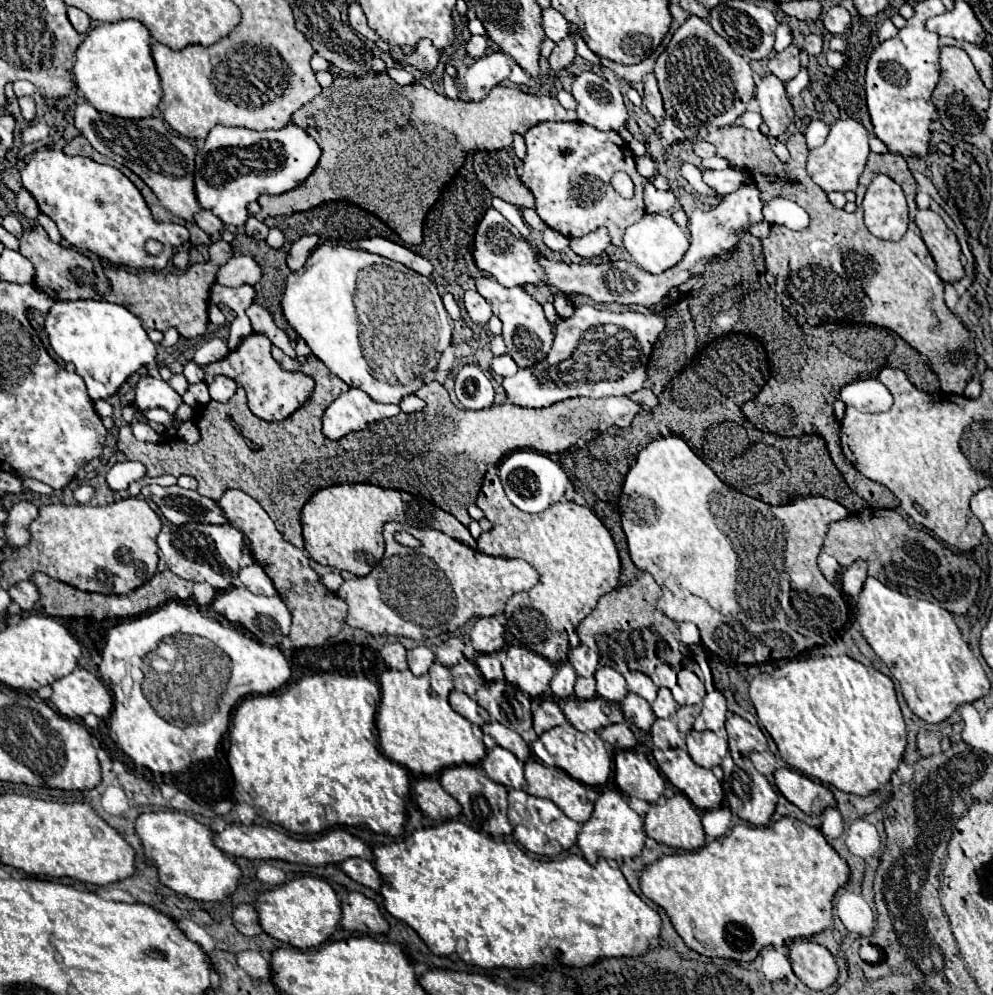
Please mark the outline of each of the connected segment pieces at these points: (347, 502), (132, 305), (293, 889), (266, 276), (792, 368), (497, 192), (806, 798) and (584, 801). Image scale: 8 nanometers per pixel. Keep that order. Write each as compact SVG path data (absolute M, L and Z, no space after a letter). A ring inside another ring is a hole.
M336 484L318 490L302 508L300 522L304 530L306 550L318 564L328 564L338 570L352 572L356 576L366 576L382 558L382 526L386 522L398 520L414 528L434 528L446 536L476 548L476 540L464 524L460 524L452 514L434 506L426 498L416 498L408 492L388 490L374 484Z
M36 226L24 230L20 236L20 254L34 264L34 286L40 288L52 300L106 300L122 304L142 320L146 330L166 330L174 326L180 336L196 338L206 332L208 326L208 294L216 282L216 272L230 258L230 244L216 240L208 246L210 260L204 264L192 264L184 274L160 272L160 270L132 270L124 266L112 266L112 278L104 274L98 258L78 252L62 244L54 244L44 228Z
M300 876L286 884L276 886L274 890L258 894L254 900L254 908L258 912L260 926L268 936L284 944L290 944L298 950L322 944L338 928L342 914L340 900L332 890L332 886L326 880L314 876Z
M246 234L236 236L236 240L232 242L232 250L234 254L250 254L260 264L262 280L254 286L256 290L254 302L264 306L272 314L276 326L282 328L292 338L292 342L296 342L298 334L288 324L288 320L284 320L284 314L282 314L286 276L290 274L290 268L286 266L286 256L288 256L286 250L284 248L274 250L266 242L254 242Z
M744 232L738 240L738 246L734 248L730 258L716 258L708 264L704 270L706 286L696 298L686 298L676 302L672 314L668 316L666 330L660 334L654 352L650 356L648 364L648 380L652 382L654 394L660 394L664 386L684 370L686 364L692 362L692 356L696 356L698 346L702 348L706 340L696 340L696 328L692 314L704 314L704 312L716 312L716 338L728 334L728 332L748 332L764 344L764 350L768 352L770 362L770 378L762 392L746 402L742 406L744 416L758 428L766 430L770 434L778 436L802 436L802 434L818 434L824 438L826 448L832 456L832 462L844 476L846 484L862 496L872 508L896 508L898 498L882 484L868 480L862 476L842 454L840 448L840 424L834 418L834 402L840 396L840 388L844 384L864 380L864 378L876 378L880 368L900 368L906 372L908 380L924 390L924 392L938 392L938 376L928 368L928 362L922 354L918 354L910 344L906 344L896 332L890 332L886 328L878 328L872 324L860 326L846 326L844 328L844 342L842 332L830 330L830 324L822 326L810 326L804 320L792 316L786 308L784 298L776 298L776 294L770 290L768 282L764 280L764 258L762 258L762 246L760 240L754 238L750 232ZM660 344L666 346L666 352L660 352Z
M506 150L496 152L476 152L474 154L474 172L478 180L498 198L520 206L534 208L534 196L518 180L514 162Z
M778 768L774 772L774 780L778 790L792 802L796 804L804 814L820 815L826 808L834 808L836 800L834 794L822 786L820 782L810 780L808 776L788 770L788 768Z
M528 760L524 764L524 776L528 794L552 800L568 818L584 824L592 816L598 798L592 786L570 778L560 768L548 768L538 760Z

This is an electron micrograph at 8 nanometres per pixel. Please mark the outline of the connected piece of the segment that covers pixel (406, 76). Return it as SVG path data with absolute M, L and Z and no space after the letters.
M390 68L388 70L388 76L392 80L396 80L398 84L412 84L414 82L414 76L410 72L406 72L404 68Z

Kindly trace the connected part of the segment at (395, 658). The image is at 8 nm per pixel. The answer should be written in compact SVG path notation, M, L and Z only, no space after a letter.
M386 644L382 650L380 650L382 658L386 660L386 664L394 670L406 670L408 664L406 664L406 648L402 644Z

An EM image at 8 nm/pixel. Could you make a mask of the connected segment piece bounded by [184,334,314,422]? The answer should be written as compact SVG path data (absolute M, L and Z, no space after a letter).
M250 334L224 360L210 362L206 366L200 366L194 360L190 360L184 366L184 376L190 384L196 384L196 382L212 384L214 376L220 376L220 374L228 376L230 380L236 382L236 386L246 390L248 406L254 416L258 416L266 422L280 422L280 420L286 420L288 416L292 416L292 412L296 412L296 408L302 408L304 404L308 404L308 396L312 396L312 392L314 392L314 380L312 380L312 376L308 376L304 372L286 372L284 368L280 368L280 364L272 358L270 348L272 348L272 342L268 336Z

